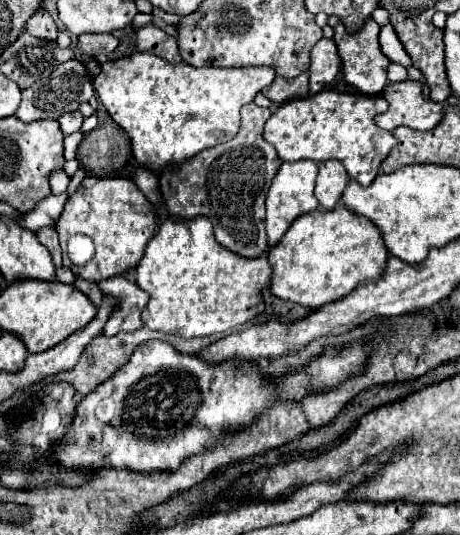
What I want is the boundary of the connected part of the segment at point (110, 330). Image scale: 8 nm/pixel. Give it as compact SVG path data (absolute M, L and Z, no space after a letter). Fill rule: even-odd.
M121 275L99 281L99 289L117 301L103 329L107 337L113 337L121 331L135 331L143 327L141 313L147 307L149 293L145 293L143 289L139 289L135 283Z

